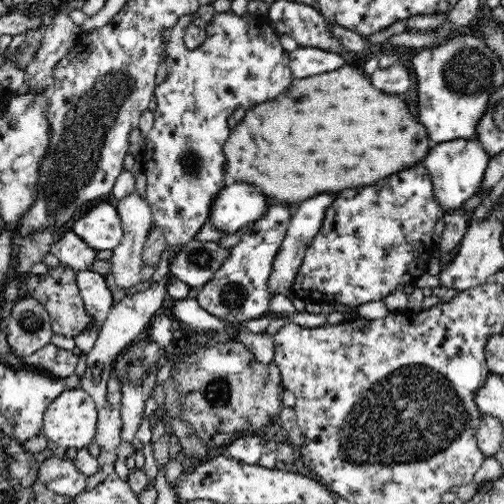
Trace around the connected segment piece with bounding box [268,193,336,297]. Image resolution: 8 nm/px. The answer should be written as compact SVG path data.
M323 193L302 202L293 210L284 240L274 260L272 272L268 279L270 297L274 296L274 294L285 294L292 290L292 281L301 268L308 245L312 242L314 236L318 234L318 229L322 226L326 209L330 204L334 203L334 198L336 198L336 194Z

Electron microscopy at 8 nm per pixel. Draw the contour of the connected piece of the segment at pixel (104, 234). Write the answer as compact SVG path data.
M107 203L90 208L82 218L74 220L71 230L96 251L114 250L124 238L117 207Z

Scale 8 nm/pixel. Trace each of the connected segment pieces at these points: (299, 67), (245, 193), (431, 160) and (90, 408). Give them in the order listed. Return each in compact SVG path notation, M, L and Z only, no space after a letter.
M299 46L290 56L290 70L296 78L308 78L344 66L342 54L316 47Z
M248 183L227 185L214 196L208 220L216 230L226 234L235 233L242 226L255 223L268 212L268 202L264 194Z
M456 139L432 145L423 159L423 164L430 173L435 200L438 201L444 213L448 210L458 212L462 208L462 204L470 201L470 198L481 190L484 172L488 169L490 160L491 157L478 140Z
M76 387L64 390L46 410L43 418L42 432L49 440L51 446L63 448L76 448L80 450L92 444L98 424L98 410L94 400L89 394Z

